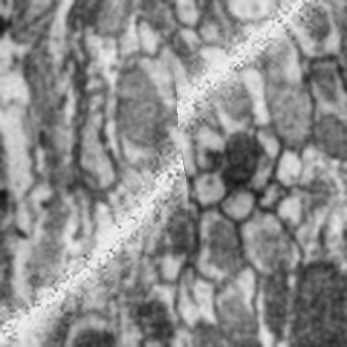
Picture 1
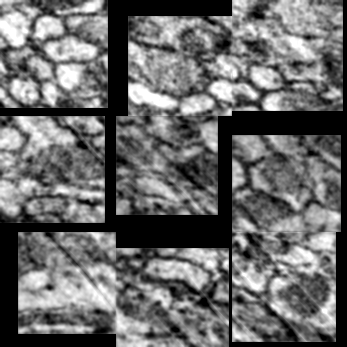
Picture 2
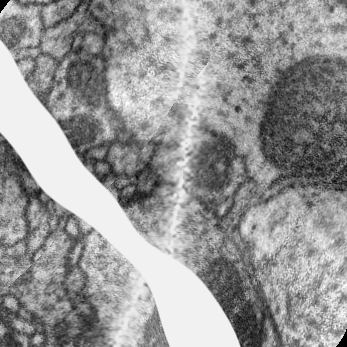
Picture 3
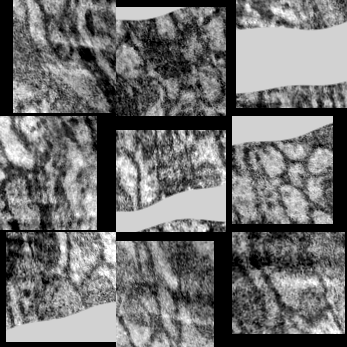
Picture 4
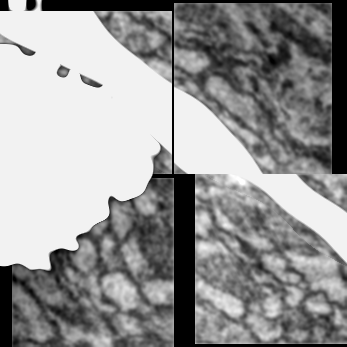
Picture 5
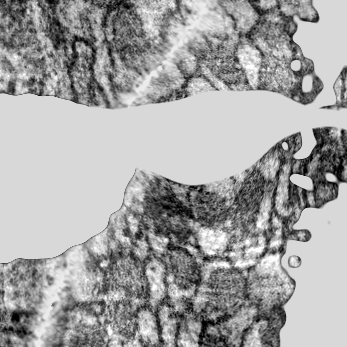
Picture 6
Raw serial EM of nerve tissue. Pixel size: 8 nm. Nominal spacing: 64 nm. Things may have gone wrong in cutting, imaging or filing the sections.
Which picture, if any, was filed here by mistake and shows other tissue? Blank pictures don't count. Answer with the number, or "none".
3

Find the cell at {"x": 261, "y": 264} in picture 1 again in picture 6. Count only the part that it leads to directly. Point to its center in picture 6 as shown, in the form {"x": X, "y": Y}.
{"x": 273, "y": 287}

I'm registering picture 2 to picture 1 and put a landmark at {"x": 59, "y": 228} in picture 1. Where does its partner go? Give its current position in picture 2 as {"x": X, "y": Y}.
{"x": 156, "y": 307}

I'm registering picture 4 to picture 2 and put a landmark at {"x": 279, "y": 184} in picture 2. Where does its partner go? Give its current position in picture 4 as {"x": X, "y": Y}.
{"x": 107, "y": 294}

